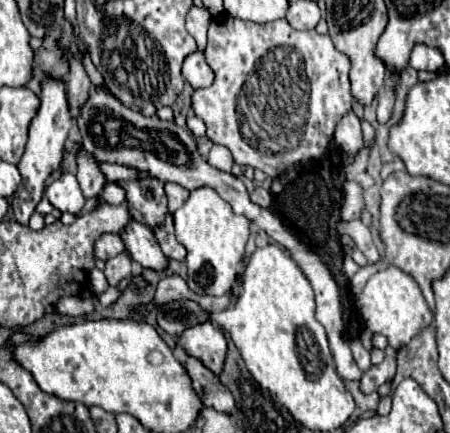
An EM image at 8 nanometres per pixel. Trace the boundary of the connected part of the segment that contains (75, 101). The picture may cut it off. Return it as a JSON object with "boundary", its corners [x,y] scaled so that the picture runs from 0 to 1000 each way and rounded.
{"boundary":[[[162,120],[158,162],[153,162],[149,185],[144,185],[144,212],[153,222],[153,249],[176,254],[180,240],[189,240],[189,231],[198,226],[198,208],[202,208],[202,185],[198,185],[193,166],[184,162],[180,134]]]}

